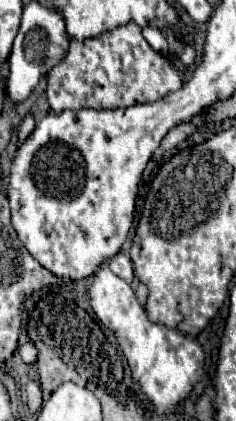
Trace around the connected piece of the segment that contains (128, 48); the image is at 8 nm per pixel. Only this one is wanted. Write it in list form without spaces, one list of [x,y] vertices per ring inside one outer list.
[[[133,22],[87,40],[71,40],[61,64],[47,74],[47,102],[55,114],[63,110],[115,110],[143,102],[157,102],[183,86],[171,62],[155,52]]]

